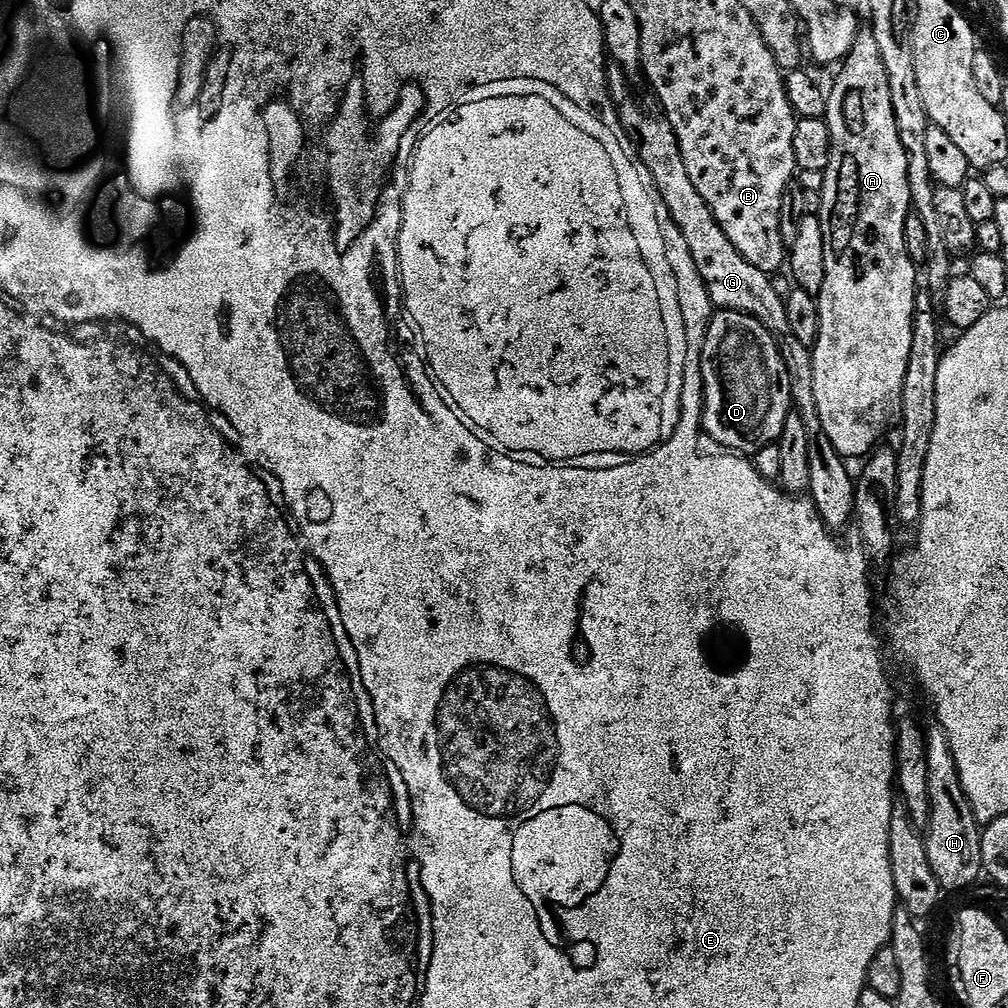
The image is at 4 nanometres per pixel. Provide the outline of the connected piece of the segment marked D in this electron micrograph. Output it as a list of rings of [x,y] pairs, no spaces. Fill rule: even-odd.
[[[717,311],[708,322],[701,350],[701,374],[704,383],[704,411],[702,428],[717,444],[717,449],[727,450],[732,454],[755,457],[758,450],[777,443],[786,426],[788,413],[793,411],[792,387],[786,362],[780,353],[776,338],[754,318],[741,312]]]

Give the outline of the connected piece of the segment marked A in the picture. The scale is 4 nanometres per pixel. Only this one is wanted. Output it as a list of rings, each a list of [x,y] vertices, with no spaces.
[[[861,27],[856,33],[856,41],[848,57],[839,65],[840,73],[836,76],[832,88],[828,92],[828,129],[832,139],[832,153],[830,162],[825,170],[825,186],[818,194],[820,209],[818,215],[824,245],[826,246],[826,274],[822,282],[822,290],[818,297],[820,312],[820,329],[817,334],[817,342],[811,349],[812,365],[814,366],[814,402],[818,402],[818,422],[822,422],[822,430],[826,438],[830,440],[830,446],[838,450],[838,454],[845,461],[853,462],[861,456],[867,457],[883,441],[888,427],[895,425],[902,414],[902,381],[906,378],[906,362],[910,362],[910,338],[912,337],[912,319],[916,309],[916,276],[918,280],[918,268],[913,264],[910,254],[907,253],[904,227],[909,213],[912,212],[912,199],[910,198],[910,178],[908,177],[908,163],[906,162],[906,150],[902,150],[902,138],[898,138],[898,122],[894,118],[894,102],[890,94],[890,78],[886,74],[884,55],[878,50],[878,43],[871,27]]]

